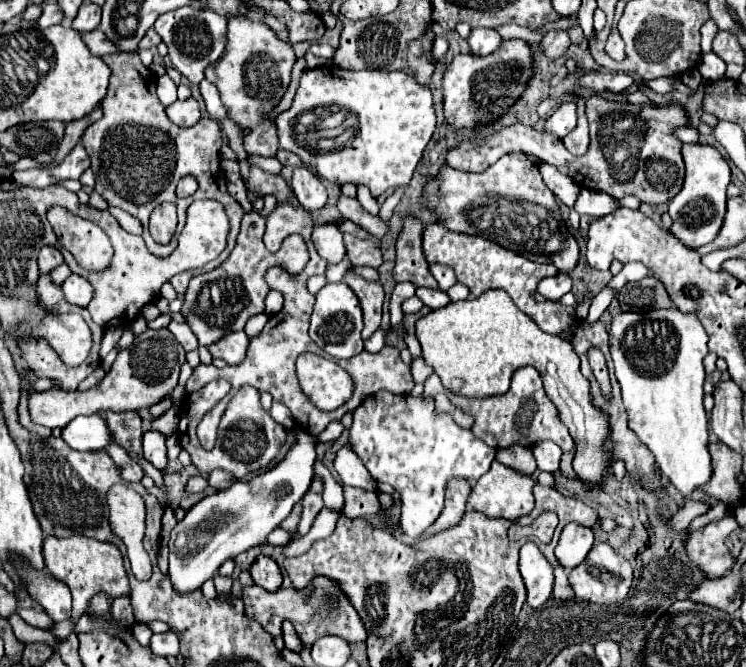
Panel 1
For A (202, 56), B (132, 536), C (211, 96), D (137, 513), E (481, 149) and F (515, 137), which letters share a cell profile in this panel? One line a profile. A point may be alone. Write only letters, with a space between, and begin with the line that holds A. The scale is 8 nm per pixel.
A
B D
C
E F

